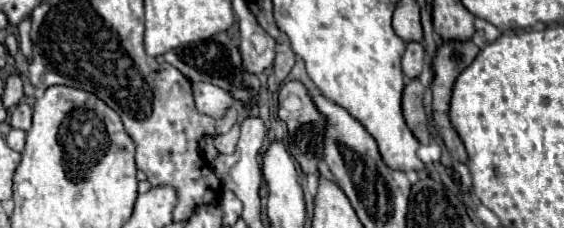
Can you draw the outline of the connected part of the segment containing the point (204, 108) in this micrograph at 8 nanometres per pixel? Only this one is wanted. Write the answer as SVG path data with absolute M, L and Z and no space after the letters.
M193 83L193 99L199 113L219 119L225 115L227 107L233 103L227 91L211 85L211 83Z

